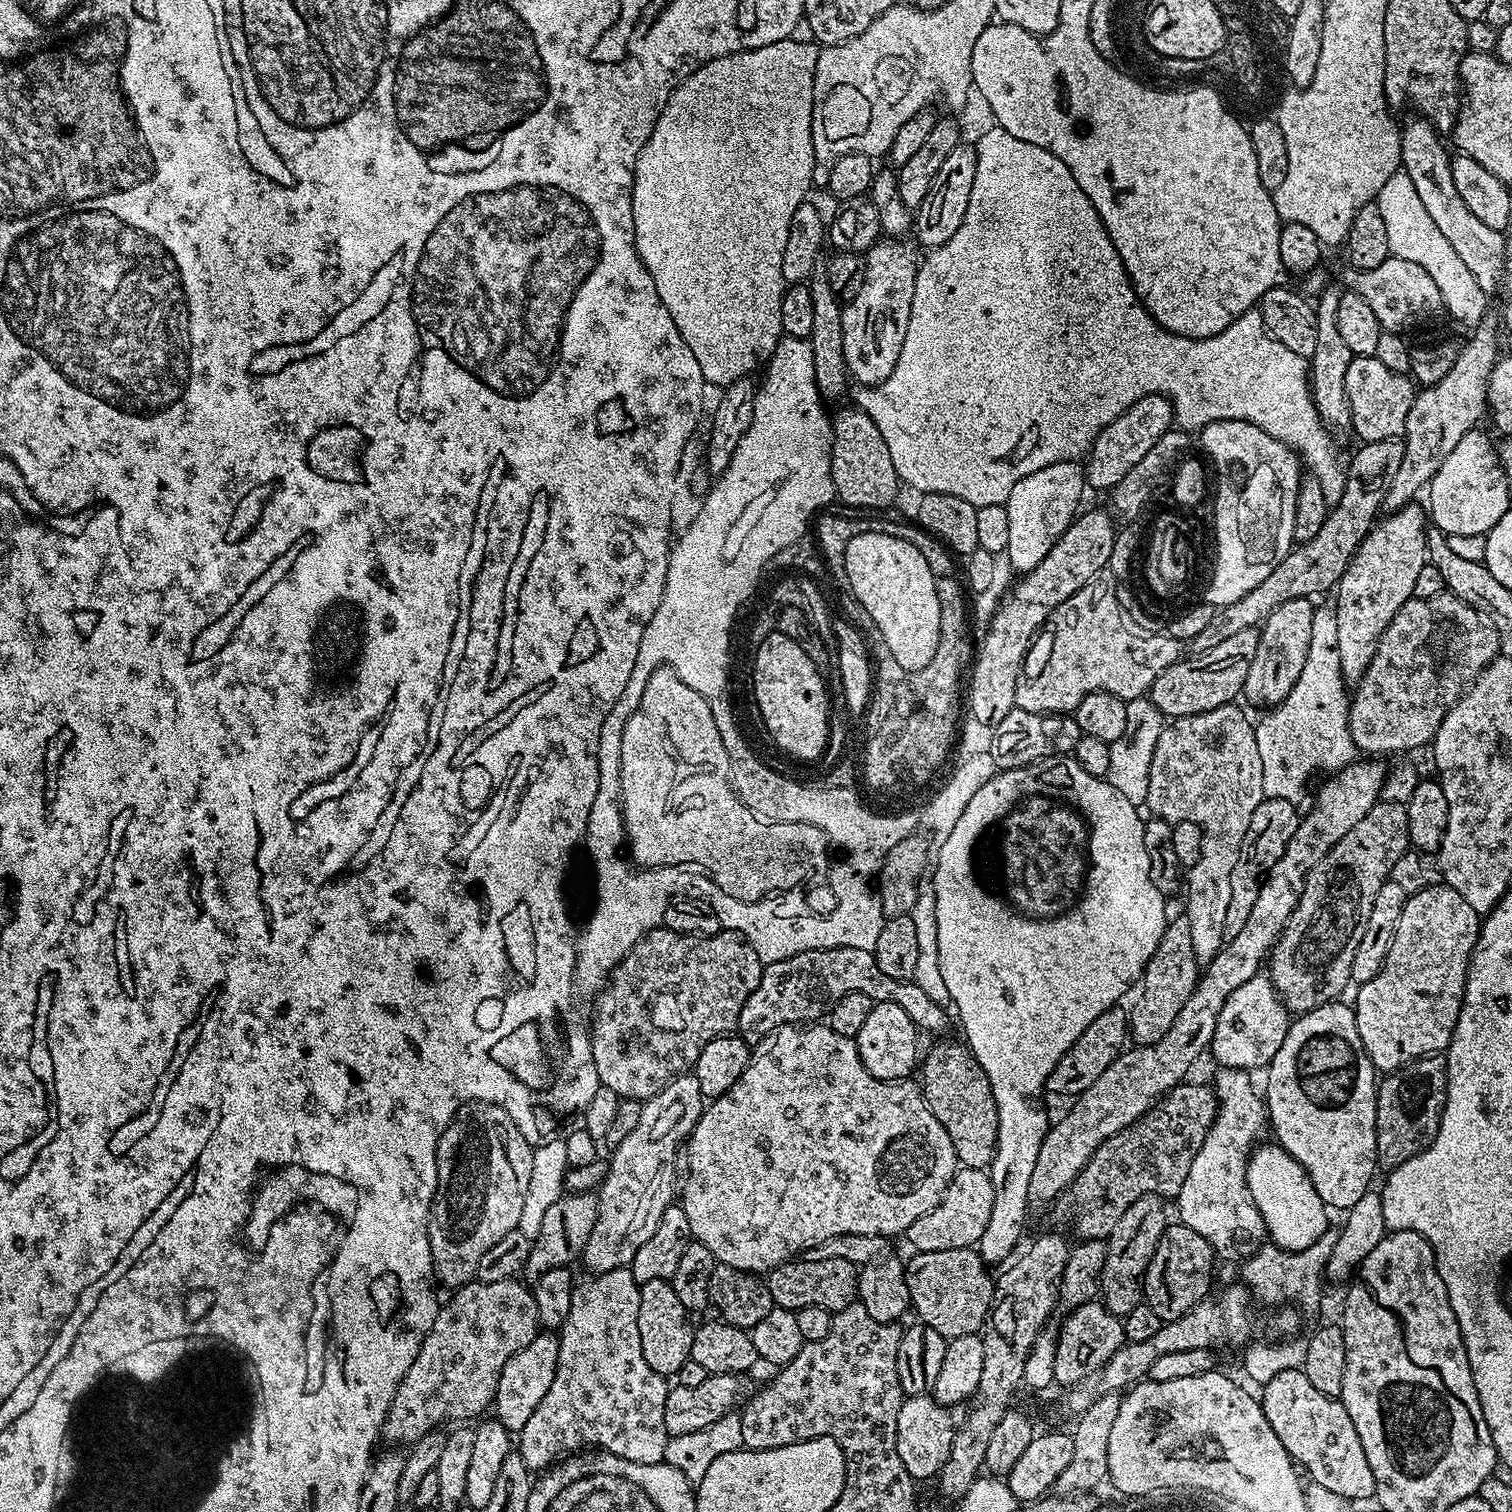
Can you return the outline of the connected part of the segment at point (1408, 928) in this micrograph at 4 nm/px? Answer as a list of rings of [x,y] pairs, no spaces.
[[[1443,882],[1426,890],[1418,890],[1413,896],[1408,897],[1402,906],[1396,933],[1390,942],[1390,950],[1382,962],[1382,970],[1374,974],[1370,982],[1355,989],[1354,1011],[1358,1038],[1362,1038],[1362,1046],[1377,1073],[1395,1072],[1411,1060],[1434,1056],[1447,1049],[1464,1001],[1468,963],[1478,942],[1481,923],[1481,913],[1476,912],[1474,906],[1468,905],[1462,894],[1458,894],[1458,890]]]

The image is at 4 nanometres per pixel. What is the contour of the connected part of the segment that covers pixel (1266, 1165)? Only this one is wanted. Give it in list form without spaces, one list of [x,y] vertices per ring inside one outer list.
[[[1261,1143],[1248,1158],[1248,1189],[1254,1198],[1254,1206],[1264,1219],[1264,1226],[1271,1243],[1286,1252],[1306,1250],[1306,1246],[1314,1246],[1322,1234],[1329,1231],[1329,1209],[1318,1196],[1306,1170],[1292,1155],[1279,1144]]]

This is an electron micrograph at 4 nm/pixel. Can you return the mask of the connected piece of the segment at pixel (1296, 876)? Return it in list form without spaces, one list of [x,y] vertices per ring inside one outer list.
[[[1357,758],[1345,765],[1316,794],[1312,804],[1312,813],[1301,815],[1298,830],[1294,830],[1294,838],[1286,846],[1282,858],[1274,862],[1267,876],[1260,884],[1258,898],[1254,901],[1254,910],[1250,910],[1250,918],[1246,918],[1246,926],[1235,938],[1225,943],[1219,954],[1203,969],[1196,981],[1196,989],[1186,998],[1186,1006],[1178,1010],[1178,1018],[1174,1018],[1174,1026],[1158,1038],[1158,1042],[1143,1046],[1132,1046],[1121,1052],[1106,1070],[1082,1093],[1075,1097],[1072,1109],[1053,1123],[1042,1142],[1042,1150],[1038,1150],[1038,1162],[1034,1162],[1034,1174],[1028,1187],[1028,1202],[1033,1209],[1044,1208],[1051,1200],[1061,1199],[1062,1193],[1071,1188],[1076,1175],[1083,1170],[1086,1162],[1114,1134],[1126,1130],[1138,1118],[1142,1118],[1152,1107],[1168,1095],[1168,1091],[1178,1086],[1192,1068],[1192,1063],[1203,1052],[1209,1051],[1214,1030],[1218,1026],[1218,1014],[1222,1014],[1222,1006],[1226,1006],[1226,998],[1238,990],[1250,978],[1261,975],[1263,966],[1270,953],[1276,947],[1277,940],[1288,924],[1290,914],[1298,906],[1300,895],[1304,889],[1304,879],[1326,858],[1326,854],[1381,799],[1386,768],[1376,758]]]

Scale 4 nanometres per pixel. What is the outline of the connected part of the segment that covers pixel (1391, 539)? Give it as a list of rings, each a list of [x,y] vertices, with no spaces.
[[[1413,502],[1385,515],[1353,554],[1352,561],[1334,589],[1338,651],[1345,681],[1359,681],[1370,666],[1374,650],[1390,626],[1394,614],[1402,610],[1407,600],[1413,599],[1414,582],[1428,560],[1428,533],[1424,512],[1418,505]]]

